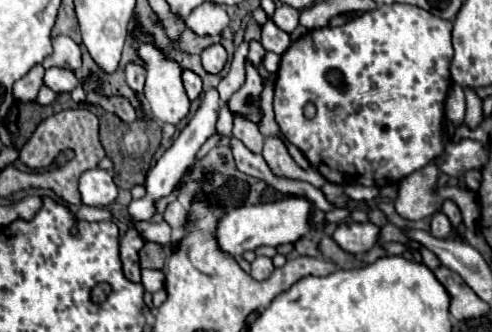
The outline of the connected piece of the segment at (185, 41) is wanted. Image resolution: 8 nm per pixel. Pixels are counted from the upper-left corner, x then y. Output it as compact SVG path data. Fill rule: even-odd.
M183 29L179 33L179 39L173 43L175 47L179 47L183 53L189 53L189 55L195 55L195 53L201 53L205 47L209 47L211 43L219 41L219 37L199 37L195 35L193 31L189 29Z

